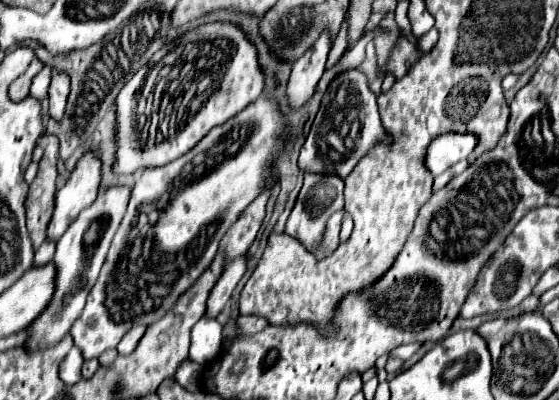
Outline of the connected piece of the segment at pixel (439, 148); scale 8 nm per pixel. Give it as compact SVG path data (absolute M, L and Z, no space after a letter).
M444 133L440 137L436 137L430 147L428 147L428 155L426 155L426 167L428 171L436 177L440 173L444 173L448 167L452 167L454 163L468 159L472 149L476 147L478 139L472 133Z

